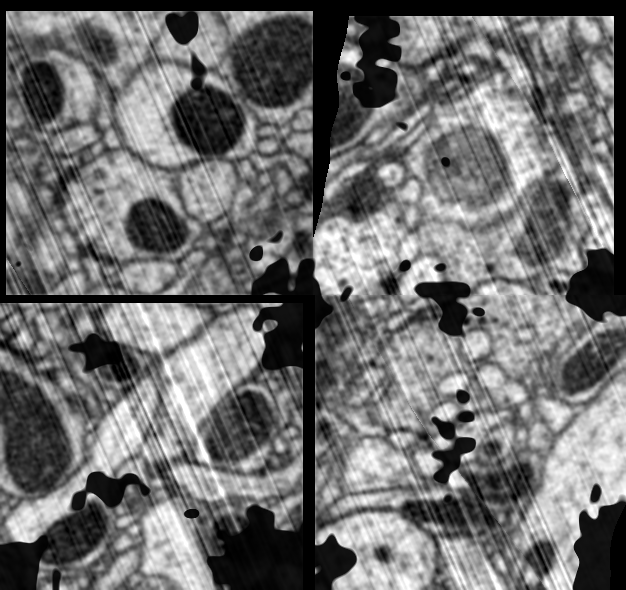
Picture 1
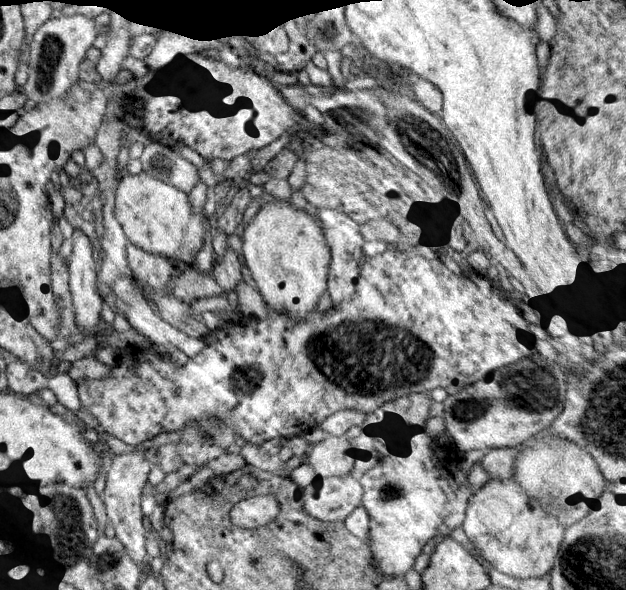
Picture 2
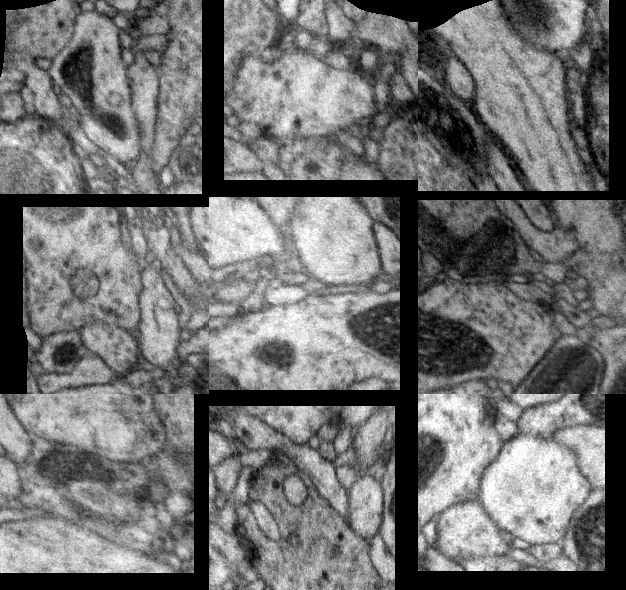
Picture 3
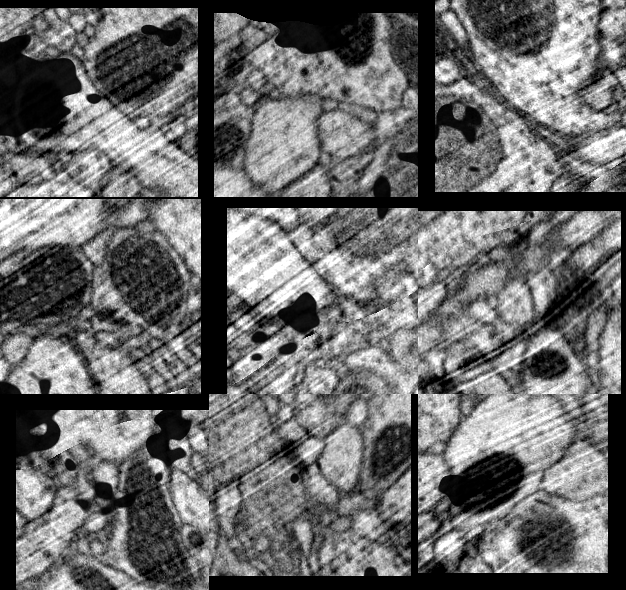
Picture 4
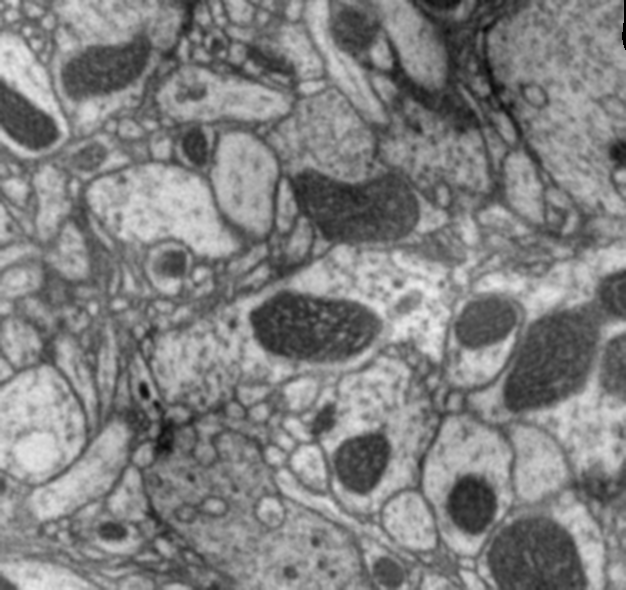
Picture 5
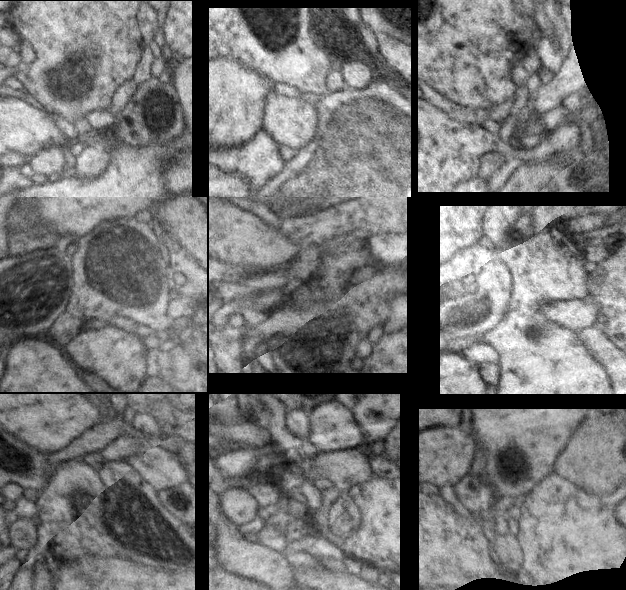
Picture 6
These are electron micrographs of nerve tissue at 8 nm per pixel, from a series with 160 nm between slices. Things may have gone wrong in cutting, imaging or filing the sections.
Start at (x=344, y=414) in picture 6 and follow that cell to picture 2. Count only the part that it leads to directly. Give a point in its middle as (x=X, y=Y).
(x=332, y=499)

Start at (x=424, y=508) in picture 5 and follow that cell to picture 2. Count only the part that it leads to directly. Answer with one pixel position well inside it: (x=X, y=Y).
(x=454, y=575)

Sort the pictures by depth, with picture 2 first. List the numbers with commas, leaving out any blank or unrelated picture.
2, 3, 5, 1, 4, 6

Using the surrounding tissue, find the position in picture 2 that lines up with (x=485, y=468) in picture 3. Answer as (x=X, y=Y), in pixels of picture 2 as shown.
(x=463, y=496)

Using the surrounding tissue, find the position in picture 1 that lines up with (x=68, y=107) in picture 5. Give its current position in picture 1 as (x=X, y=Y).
(x=66, y=487)

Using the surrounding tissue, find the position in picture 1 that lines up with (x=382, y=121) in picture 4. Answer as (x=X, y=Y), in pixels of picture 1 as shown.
(x=424, y=219)

